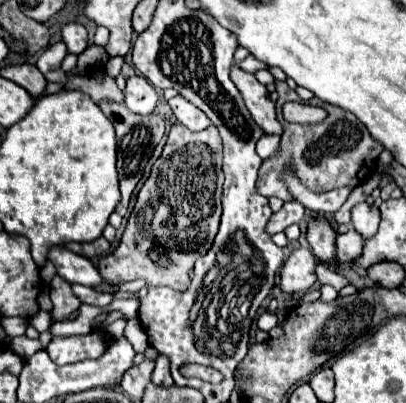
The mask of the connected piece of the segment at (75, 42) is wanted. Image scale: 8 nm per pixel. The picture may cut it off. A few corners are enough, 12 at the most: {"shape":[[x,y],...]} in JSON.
{"shape":[[77,23],[63,27],[69,53],[87,47],[87,29]]}

